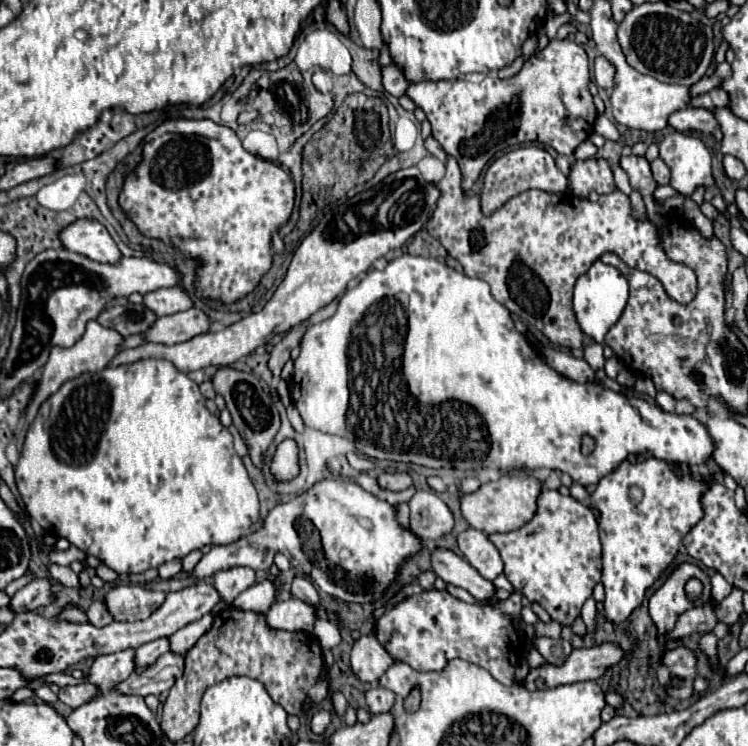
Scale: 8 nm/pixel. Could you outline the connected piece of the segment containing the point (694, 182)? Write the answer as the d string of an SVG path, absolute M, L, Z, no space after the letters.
M671 131L659 143L659 157L671 169L671 185L681 195L691 195L699 185L713 187L711 155L695 135Z

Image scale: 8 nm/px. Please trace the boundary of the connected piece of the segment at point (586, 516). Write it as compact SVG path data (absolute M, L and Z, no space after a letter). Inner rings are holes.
M541 489L537 497L537 511L529 523L509 533L495 533L489 539L501 553L501 559L505 561L503 573L509 579L509 583L531 603L539 603L551 615L551 619L561 625L573 623L573 619L581 613L585 599L591 597L593 587L601 579L601 543L595 515L585 503L573 497L563 497L555 489Z

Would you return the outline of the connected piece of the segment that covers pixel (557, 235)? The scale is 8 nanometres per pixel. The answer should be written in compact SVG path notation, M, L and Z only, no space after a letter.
M447 155L447 173L437 183L441 189L441 197L437 207L427 221L427 233L435 237L453 259L457 259L469 277L479 277L489 283L489 287L505 287L507 295L503 295L501 303L511 311L517 313L523 321L537 327L551 343L577 349L583 343L583 333L577 325L573 315L571 299L573 299L573 285L581 273L585 273L593 261L597 261L603 253L611 251L617 253L629 267L637 267L655 275L667 289L667 295L679 303L689 303L697 293L697 277L695 273L679 263L667 259L665 251L659 245L659 237L655 225L651 221L635 221L631 217L631 203L625 193L619 189L601 195L599 201L591 203L587 199L579 199L569 193L551 195L539 189L529 189L511 197L501 209L497 209L491 217L481 213L479 197L467 197L461 191L461 171L455 157Z

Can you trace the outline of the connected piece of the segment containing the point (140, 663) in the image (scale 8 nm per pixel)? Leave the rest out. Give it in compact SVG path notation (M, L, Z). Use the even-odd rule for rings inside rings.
M163 637L163 639L155 639L147 645L141 645L139 649L135 649L135 665L139 669L143 667L149 667L157 661L157 657L161 657L163 653L169 651L169 641Z

